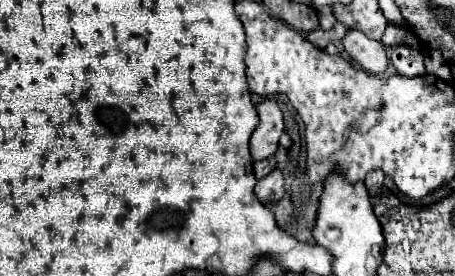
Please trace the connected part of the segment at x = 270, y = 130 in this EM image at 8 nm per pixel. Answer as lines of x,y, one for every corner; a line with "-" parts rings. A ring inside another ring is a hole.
264,97
256,105
256,110
260,117
260,125
250,139
250,153
254,161
274,155
278,149
278,139
284,133
282,111
274,97

